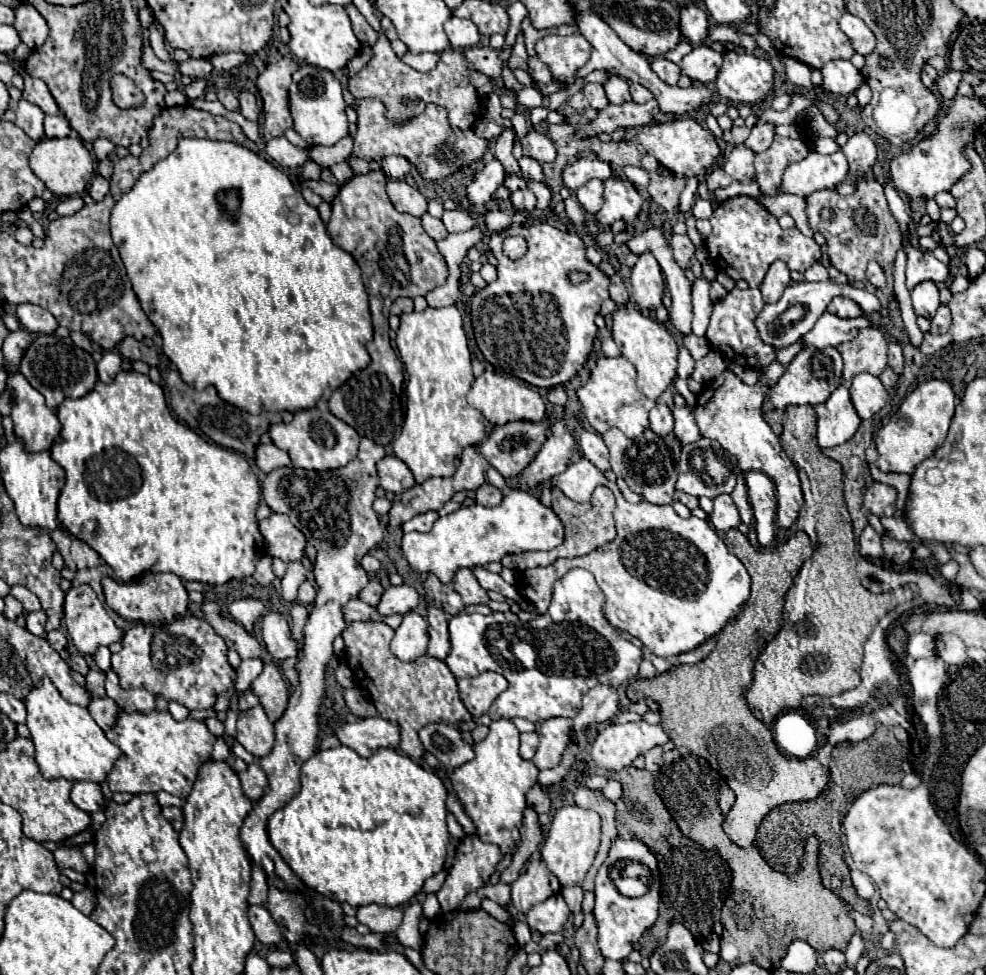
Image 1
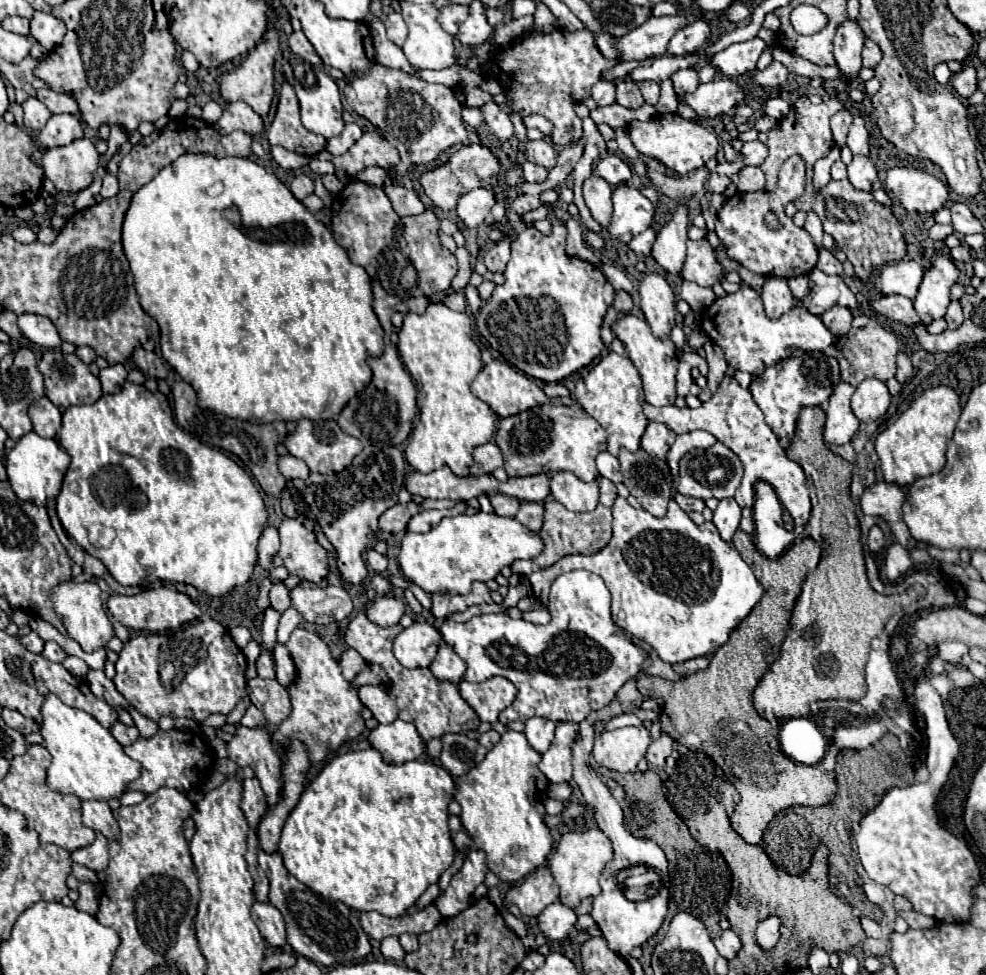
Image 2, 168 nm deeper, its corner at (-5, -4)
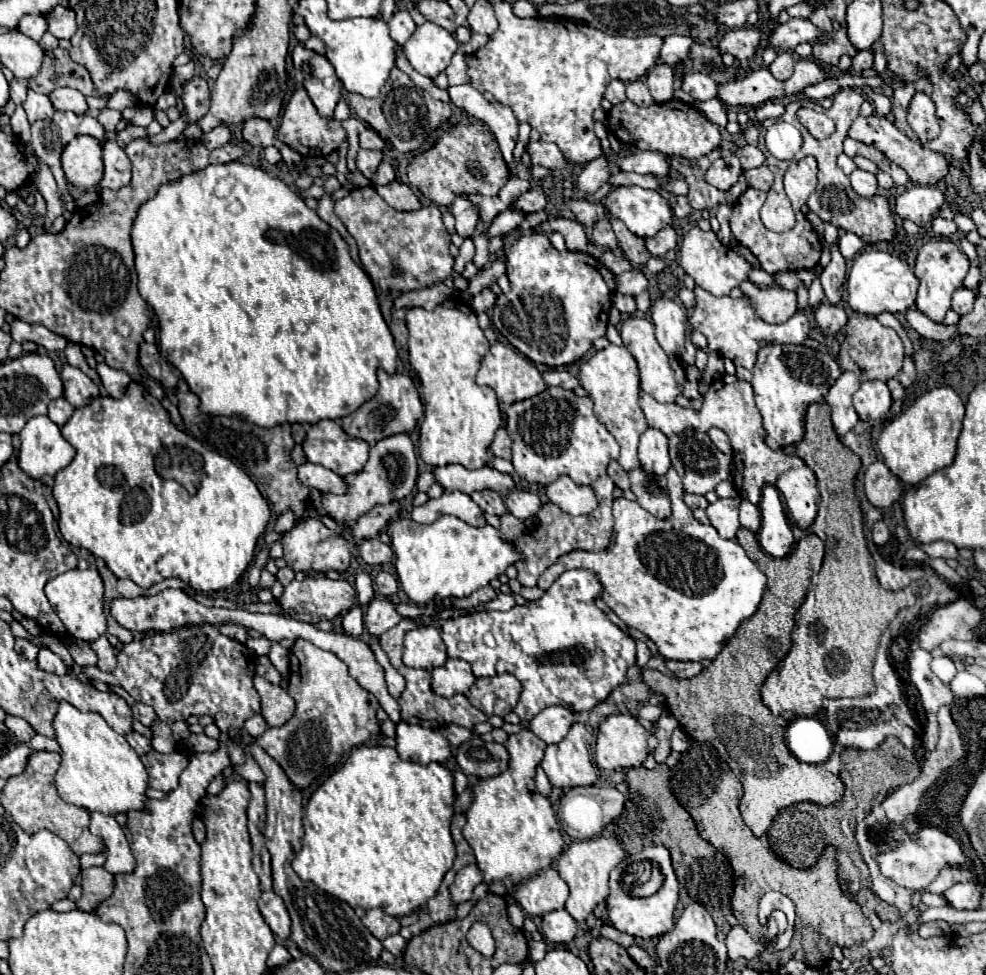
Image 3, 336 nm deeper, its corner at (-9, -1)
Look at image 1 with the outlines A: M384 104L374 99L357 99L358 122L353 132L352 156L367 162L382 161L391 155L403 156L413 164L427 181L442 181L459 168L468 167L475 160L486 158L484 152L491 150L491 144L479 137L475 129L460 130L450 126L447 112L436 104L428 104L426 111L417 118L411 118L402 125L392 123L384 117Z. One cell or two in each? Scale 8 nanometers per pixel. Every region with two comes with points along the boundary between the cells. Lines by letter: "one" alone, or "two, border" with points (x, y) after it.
A: one

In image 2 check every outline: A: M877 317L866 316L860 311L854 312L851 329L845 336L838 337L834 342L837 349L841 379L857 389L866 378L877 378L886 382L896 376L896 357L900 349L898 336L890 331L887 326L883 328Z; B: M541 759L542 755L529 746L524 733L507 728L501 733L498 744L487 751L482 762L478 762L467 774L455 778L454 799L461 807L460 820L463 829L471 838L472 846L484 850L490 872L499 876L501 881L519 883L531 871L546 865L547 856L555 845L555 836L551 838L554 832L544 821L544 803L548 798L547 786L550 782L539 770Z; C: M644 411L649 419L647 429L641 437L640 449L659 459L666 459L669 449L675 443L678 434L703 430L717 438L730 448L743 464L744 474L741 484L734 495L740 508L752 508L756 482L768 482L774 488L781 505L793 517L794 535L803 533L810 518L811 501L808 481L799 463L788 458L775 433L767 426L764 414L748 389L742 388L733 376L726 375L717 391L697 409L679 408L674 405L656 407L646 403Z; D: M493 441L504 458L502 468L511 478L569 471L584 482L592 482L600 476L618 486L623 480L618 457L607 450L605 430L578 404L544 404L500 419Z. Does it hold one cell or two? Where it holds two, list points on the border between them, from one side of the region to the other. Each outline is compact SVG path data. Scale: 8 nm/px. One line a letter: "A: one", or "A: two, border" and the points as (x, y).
A: one
B: one
C: two, border (649, 421), (663, 422), (677, 434)
D: two, border (606, 449), (603, 449), (595, 457), (595, 467), (599, 475)

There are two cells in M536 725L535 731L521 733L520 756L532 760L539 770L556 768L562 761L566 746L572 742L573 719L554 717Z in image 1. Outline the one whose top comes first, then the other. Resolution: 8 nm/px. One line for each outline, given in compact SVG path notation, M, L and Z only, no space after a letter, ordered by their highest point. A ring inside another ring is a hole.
M554 717L537 723L539 746L532 762L539 770L556 768L562 761L562 753L571 741L573 719Z
M536 730L533 732L521 733L519 753L522 758L525 758L525 760L532 760L538 746L539 735Z

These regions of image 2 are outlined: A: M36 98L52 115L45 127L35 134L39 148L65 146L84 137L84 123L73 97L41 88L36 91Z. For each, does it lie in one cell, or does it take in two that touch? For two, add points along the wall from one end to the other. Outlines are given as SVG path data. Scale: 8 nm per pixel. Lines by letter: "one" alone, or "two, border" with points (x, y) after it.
A: two, border (52, 115), (54, 113), (66, 112), (79, 115)

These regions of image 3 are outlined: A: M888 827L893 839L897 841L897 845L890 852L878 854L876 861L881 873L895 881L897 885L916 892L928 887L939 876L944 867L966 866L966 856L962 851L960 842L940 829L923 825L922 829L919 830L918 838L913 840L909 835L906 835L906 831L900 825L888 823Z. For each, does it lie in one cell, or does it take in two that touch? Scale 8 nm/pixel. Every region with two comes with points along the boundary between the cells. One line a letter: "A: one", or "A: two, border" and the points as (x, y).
A: one

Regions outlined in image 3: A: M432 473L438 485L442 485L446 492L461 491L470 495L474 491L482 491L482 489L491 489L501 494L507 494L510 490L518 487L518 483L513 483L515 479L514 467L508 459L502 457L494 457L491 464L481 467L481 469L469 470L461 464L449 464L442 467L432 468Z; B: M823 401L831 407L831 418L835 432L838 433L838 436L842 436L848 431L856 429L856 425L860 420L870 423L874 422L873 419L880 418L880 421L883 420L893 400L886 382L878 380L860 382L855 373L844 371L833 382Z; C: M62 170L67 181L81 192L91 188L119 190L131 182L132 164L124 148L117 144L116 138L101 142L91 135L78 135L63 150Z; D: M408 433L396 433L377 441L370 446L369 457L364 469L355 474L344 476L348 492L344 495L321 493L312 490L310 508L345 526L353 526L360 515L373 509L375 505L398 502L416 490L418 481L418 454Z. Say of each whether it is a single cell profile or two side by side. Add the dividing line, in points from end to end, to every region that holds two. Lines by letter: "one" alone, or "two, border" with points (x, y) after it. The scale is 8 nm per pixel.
A: two, border (489, 465), (500, 472), (514, 477)
B: two, border (861, 382), (851, 397), (853, 409), (860, 419)
C: two, border (103, 143), (101, 145), (103, 173), (97, 185), (98, 187)
D: one

